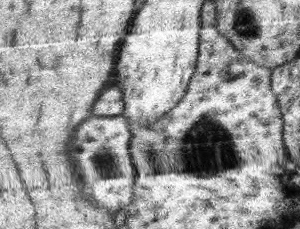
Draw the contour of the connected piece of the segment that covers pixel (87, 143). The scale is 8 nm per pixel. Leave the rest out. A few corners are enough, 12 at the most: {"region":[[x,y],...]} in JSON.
{"region":[[126,115],[90,116],[72,138],[86,198],[110,213],[134,202]]}

